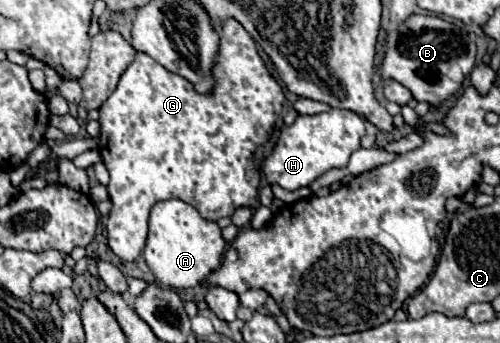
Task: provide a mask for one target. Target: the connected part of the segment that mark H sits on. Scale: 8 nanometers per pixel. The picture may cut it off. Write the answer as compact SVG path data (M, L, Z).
M330 109L318 115L298 115L290 127L280 129L280 141L276 141L276 149L264 161L268 183L278 183L286 191L296 191L308 187L328 169L346 167L352 151L360 147L360 139L366 133L364 125L364 117L342 109Z

